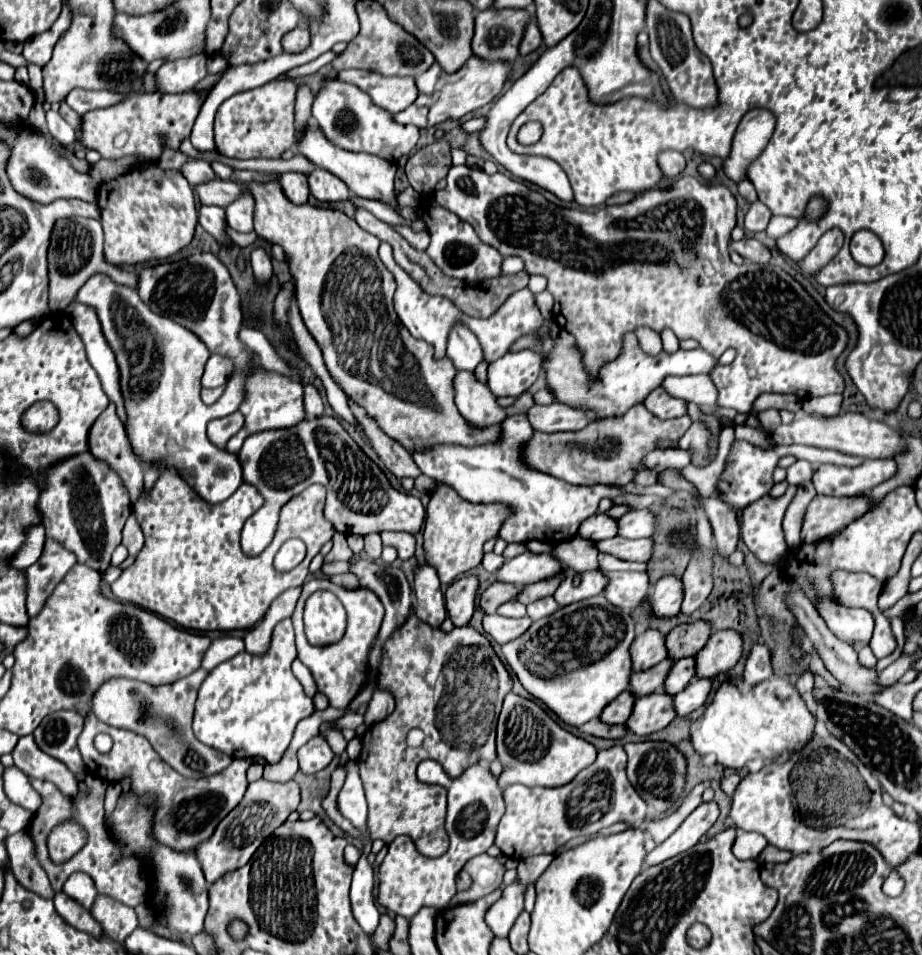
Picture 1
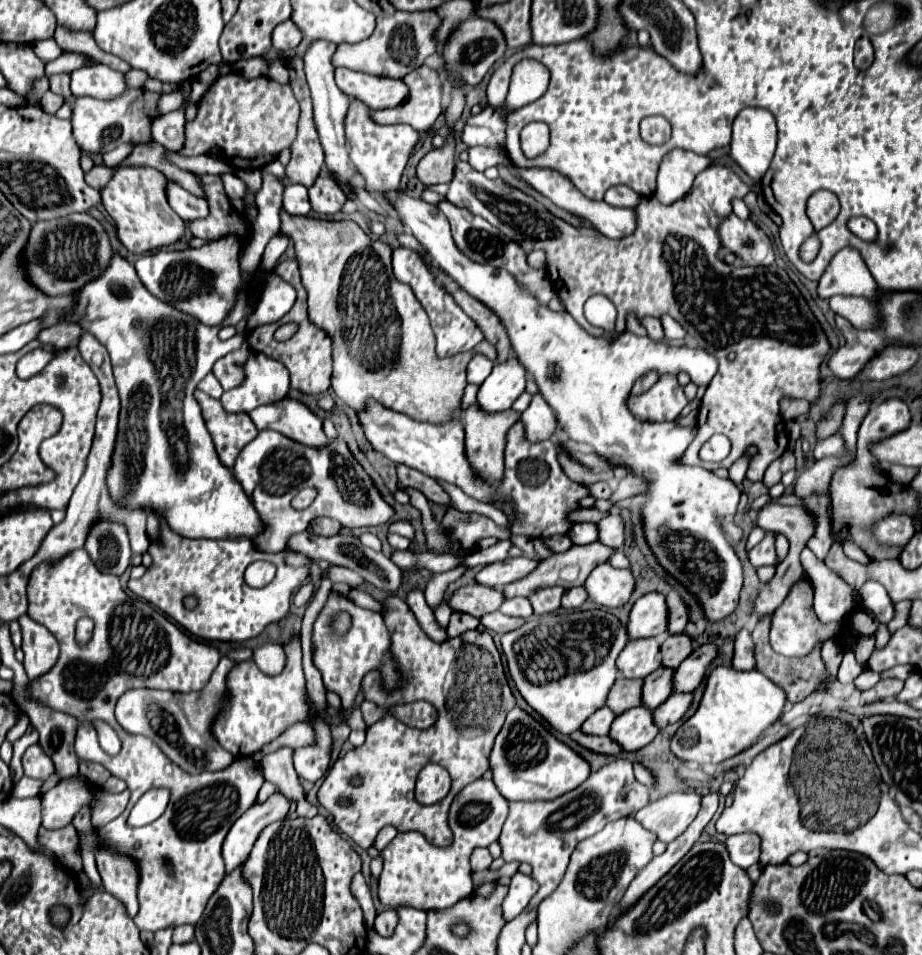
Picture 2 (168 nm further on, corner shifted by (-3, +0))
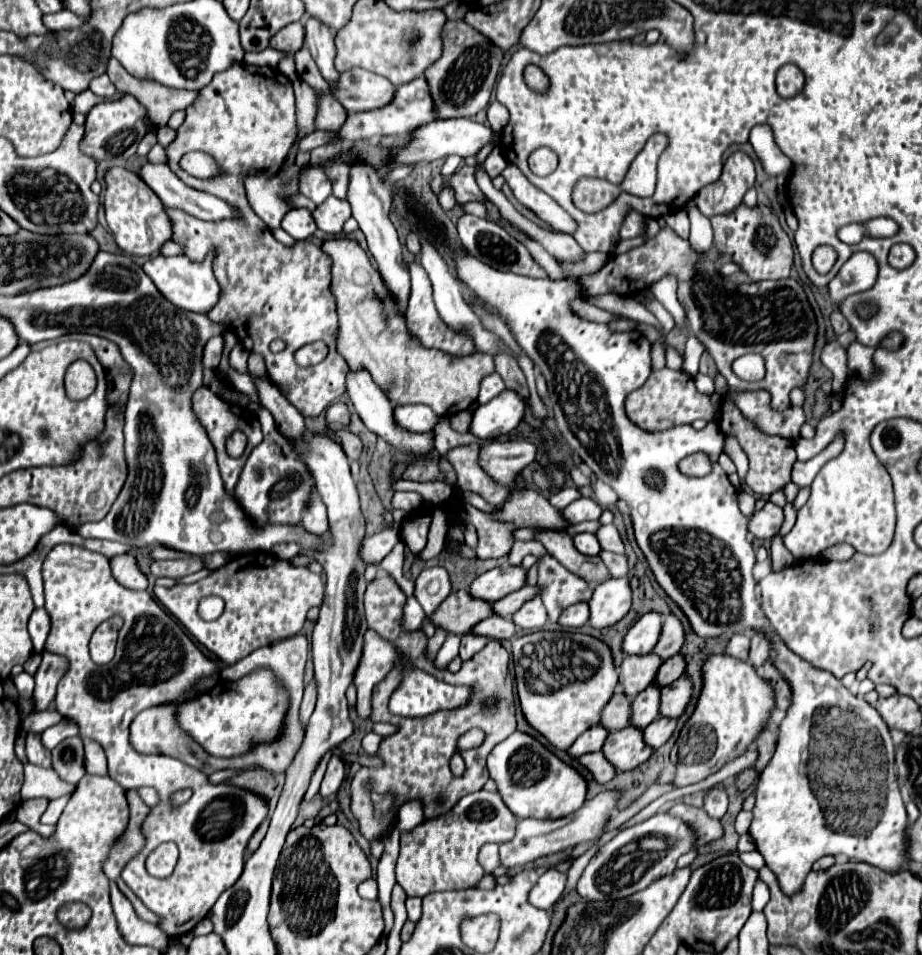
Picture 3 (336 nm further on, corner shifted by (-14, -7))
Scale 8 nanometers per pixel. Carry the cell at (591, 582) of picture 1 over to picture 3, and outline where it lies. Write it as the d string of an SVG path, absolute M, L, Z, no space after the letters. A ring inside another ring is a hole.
M575 603L563 611L559 617L561 627L583 627L589 619L589 605L587 603Z

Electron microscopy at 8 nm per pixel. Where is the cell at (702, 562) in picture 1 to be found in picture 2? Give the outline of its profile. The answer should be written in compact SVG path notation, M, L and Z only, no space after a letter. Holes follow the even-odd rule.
M668 592L666 596L668 602L668 634L680 634L684 632L688 620L690 620L690 608L684 602L684 598L678 592Z

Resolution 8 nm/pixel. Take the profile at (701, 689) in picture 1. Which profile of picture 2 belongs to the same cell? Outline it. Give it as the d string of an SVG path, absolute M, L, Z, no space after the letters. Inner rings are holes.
M672 694L664 704L654 710L654 722L664 728L678 722L692 706L692 694Z

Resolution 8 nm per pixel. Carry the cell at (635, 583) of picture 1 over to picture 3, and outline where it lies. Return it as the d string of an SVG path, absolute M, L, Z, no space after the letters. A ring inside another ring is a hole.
M625 577L607 579L599 583L589 601L589 625L593 629L605 629L615 625L627 615L631 607L631 589Z

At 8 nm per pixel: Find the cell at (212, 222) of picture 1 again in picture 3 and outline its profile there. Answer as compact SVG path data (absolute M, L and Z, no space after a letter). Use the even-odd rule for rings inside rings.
M147 161L139 167L137 173L167 207L179 207L203 221L221 221L235 217L235 209L227 201L183 185L167 163Z

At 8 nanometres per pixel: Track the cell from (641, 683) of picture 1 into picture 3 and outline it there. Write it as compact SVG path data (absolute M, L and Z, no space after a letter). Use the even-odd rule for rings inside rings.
M617 691L607 703L607 707L603 707L599 725L605 727L607 731L623 729L629 725L629 715L631 715L631 701L621 691Z

